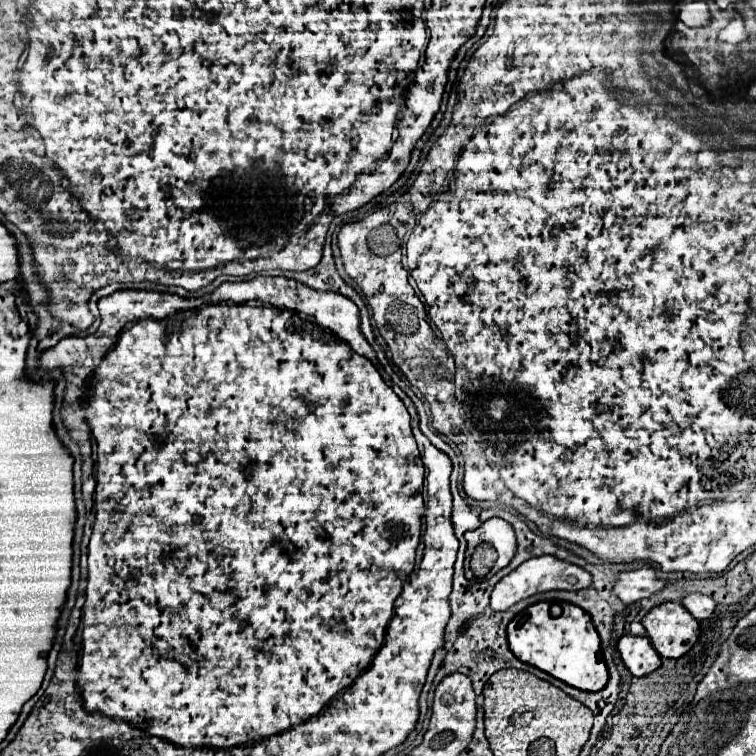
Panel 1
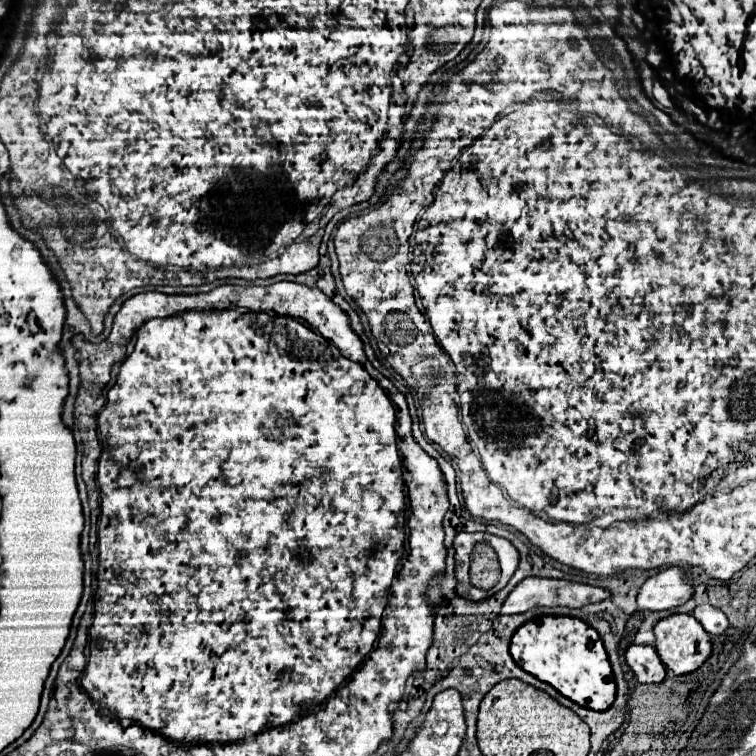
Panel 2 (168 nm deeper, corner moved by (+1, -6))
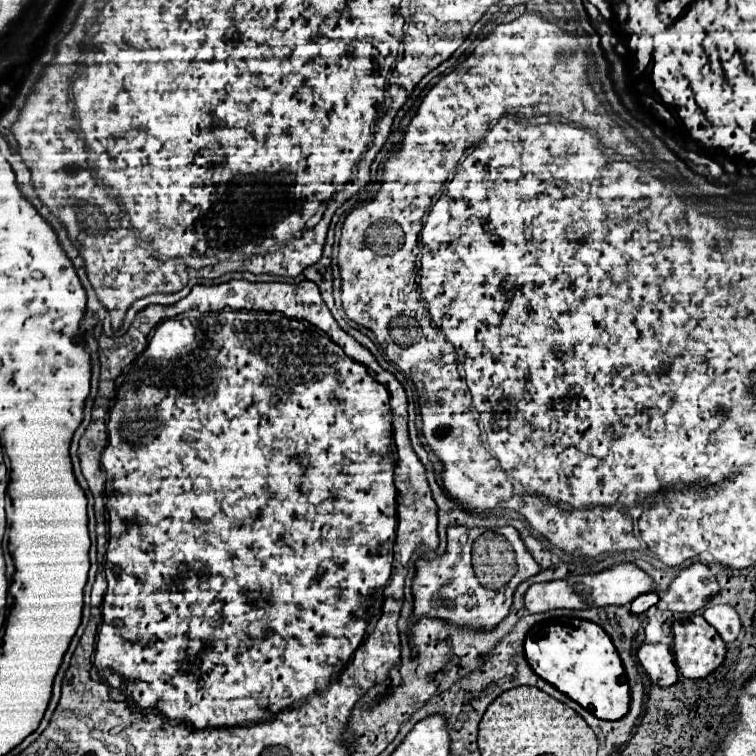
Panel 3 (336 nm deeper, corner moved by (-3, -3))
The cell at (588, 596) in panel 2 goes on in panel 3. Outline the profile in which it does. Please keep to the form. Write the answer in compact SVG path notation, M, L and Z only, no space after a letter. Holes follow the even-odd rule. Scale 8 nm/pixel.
M619 563L595 575L535 583L525 593L525 609L529 613L545 613L551 609L591 609L607 605L627 605L633 603L643 593L659 593L653 579L633 563Z

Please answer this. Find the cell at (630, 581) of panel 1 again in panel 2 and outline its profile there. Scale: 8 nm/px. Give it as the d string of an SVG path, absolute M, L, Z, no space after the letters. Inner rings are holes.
M671 566L647 578L637 592L639 610L671 610L681 606L693 594L693 586L685 580L681 568Z

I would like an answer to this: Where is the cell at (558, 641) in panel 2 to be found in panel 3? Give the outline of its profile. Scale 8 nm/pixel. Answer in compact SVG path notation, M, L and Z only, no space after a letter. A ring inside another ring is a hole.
M555 619L535 625L525 639L525 657L531 669L591 711L597 719L617 721L629 711L631 693L623 663L617 655L611 637L595 623L581 619Z

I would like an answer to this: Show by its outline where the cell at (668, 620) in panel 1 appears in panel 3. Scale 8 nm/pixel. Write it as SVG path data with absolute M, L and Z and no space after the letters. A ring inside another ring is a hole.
M693 615L689 621L677 621L673 635L677 667L685 677L703 679L725 661L727 645L701 615Z

